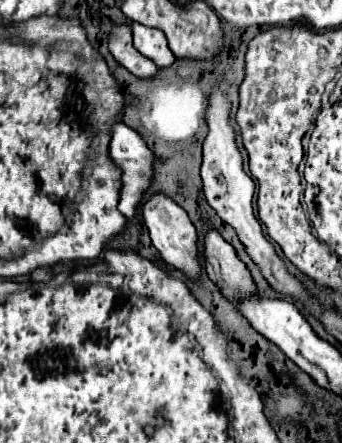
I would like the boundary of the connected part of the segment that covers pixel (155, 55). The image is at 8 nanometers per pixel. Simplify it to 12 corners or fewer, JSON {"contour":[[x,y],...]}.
{"contour":[[132,24],[134,48],[160,68],[174,64],[164,32]]}

